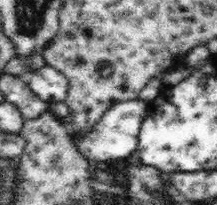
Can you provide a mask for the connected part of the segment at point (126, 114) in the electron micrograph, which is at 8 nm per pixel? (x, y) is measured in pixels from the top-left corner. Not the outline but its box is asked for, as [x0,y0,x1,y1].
[69,98,147,163]

